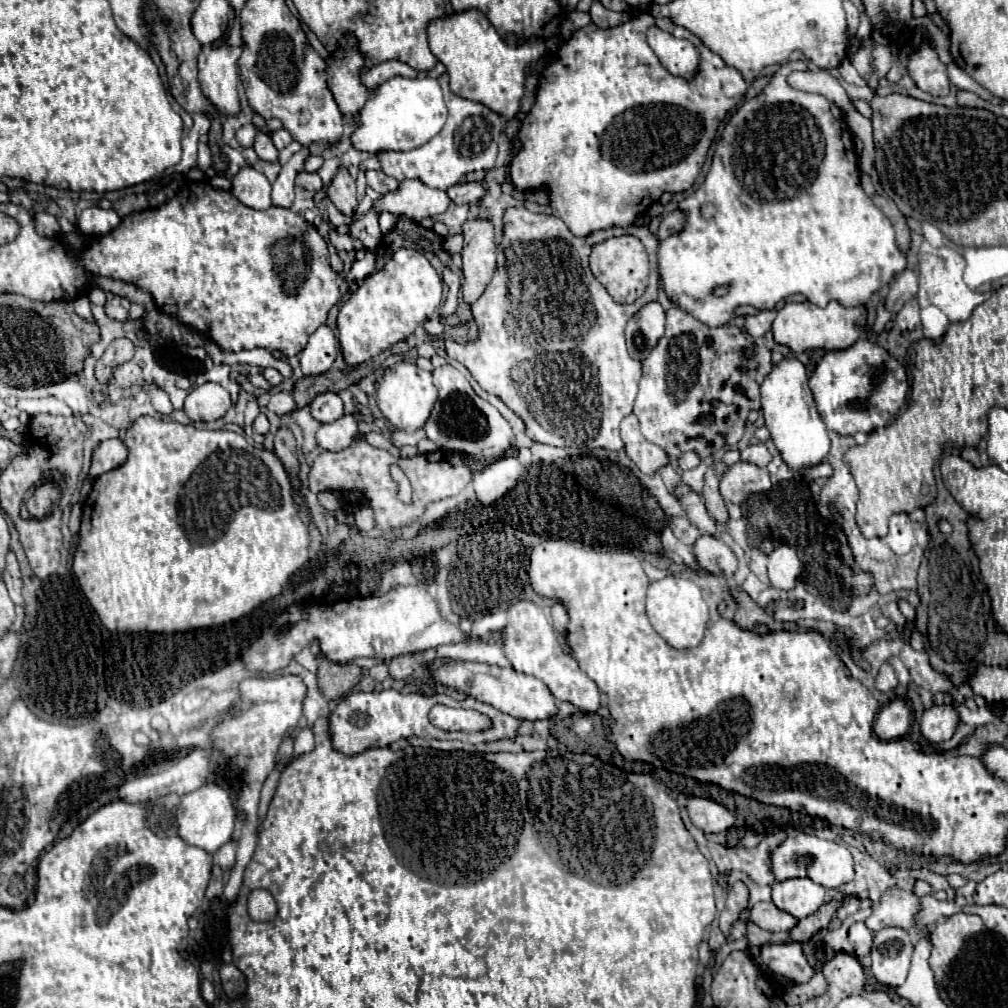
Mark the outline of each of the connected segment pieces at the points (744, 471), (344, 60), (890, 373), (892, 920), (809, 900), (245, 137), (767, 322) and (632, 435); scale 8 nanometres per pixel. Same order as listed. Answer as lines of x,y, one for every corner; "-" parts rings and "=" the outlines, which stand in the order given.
739,461
739,463
731,465
719,483
721,497
725,501
737,503
737,505
741,501
745,501
751,493
761,493
767,489
771,489
767,469
761,469
747,461
=
345,33
325,63
329,89
339,105
339,111
345,117
353,117
357,121
365,103
375,97
375,89
369,89
361,83
365,55
359,51
357,37
353,33
=
859,339
849,349
825,353
809,377
809,387
827,429
839,435
855,435
857,431
871,433
885,427
905,403
909,383
905,367
891,353
869,339
=
889,889
879,905
873,909
865,925
877,933
885,927
905,927
903,923
913,923
913,915
919,909
919,899
905,889
=
787,879
773,883
773,903
797,919
813,915
825,903
825,887
811,879
=
243,125
239,131
237,131
237,141
241,147
253,147
255,143
255,125
=
759,311
757,315
745,317
745,329
751,337
763,337
767,331
771,331
775,319
775,311
=
633,413
621,421
621,439
625,443
629,459
635,461
635,465
647,475
659,471
669,461
667,453
661,447
657,447
641,435
639,419

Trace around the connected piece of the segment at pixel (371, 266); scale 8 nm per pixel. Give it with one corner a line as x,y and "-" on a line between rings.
367,251
363,259
354,262
351,270
344,277
344,280
357,281
364,279
375,271
375,261
375,255
370,251

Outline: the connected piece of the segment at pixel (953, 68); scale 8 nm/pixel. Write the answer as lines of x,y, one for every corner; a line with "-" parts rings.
949,63
949,65
947,65
947,73
949,73
951,83
953,83
957,89
965,89
965,91
977,93
977,81
971,79
971,77
969,77
963,69
959,69
955,63

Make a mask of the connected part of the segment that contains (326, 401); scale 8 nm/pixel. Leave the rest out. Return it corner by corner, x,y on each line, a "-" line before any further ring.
325,393
321,397
315,397
313,405
309,405
309,407
311,407
313,417
319,423
331,423
331,421
337,421
343,417
343,401
335,393

